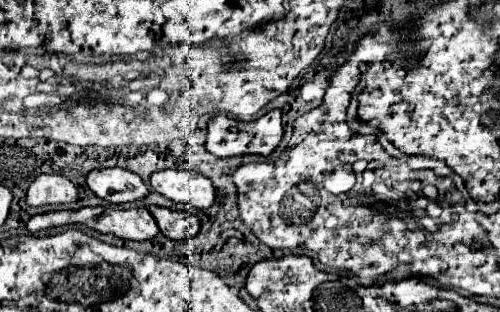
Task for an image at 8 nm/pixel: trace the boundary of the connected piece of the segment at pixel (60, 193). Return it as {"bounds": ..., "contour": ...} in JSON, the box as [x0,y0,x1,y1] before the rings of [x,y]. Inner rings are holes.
{"bounds":[26,175,78,207],"contour":[[[38,175],[28,187],[26,201],[32,207],[62,205],[78,199],[76,185],[66,175]]]}

